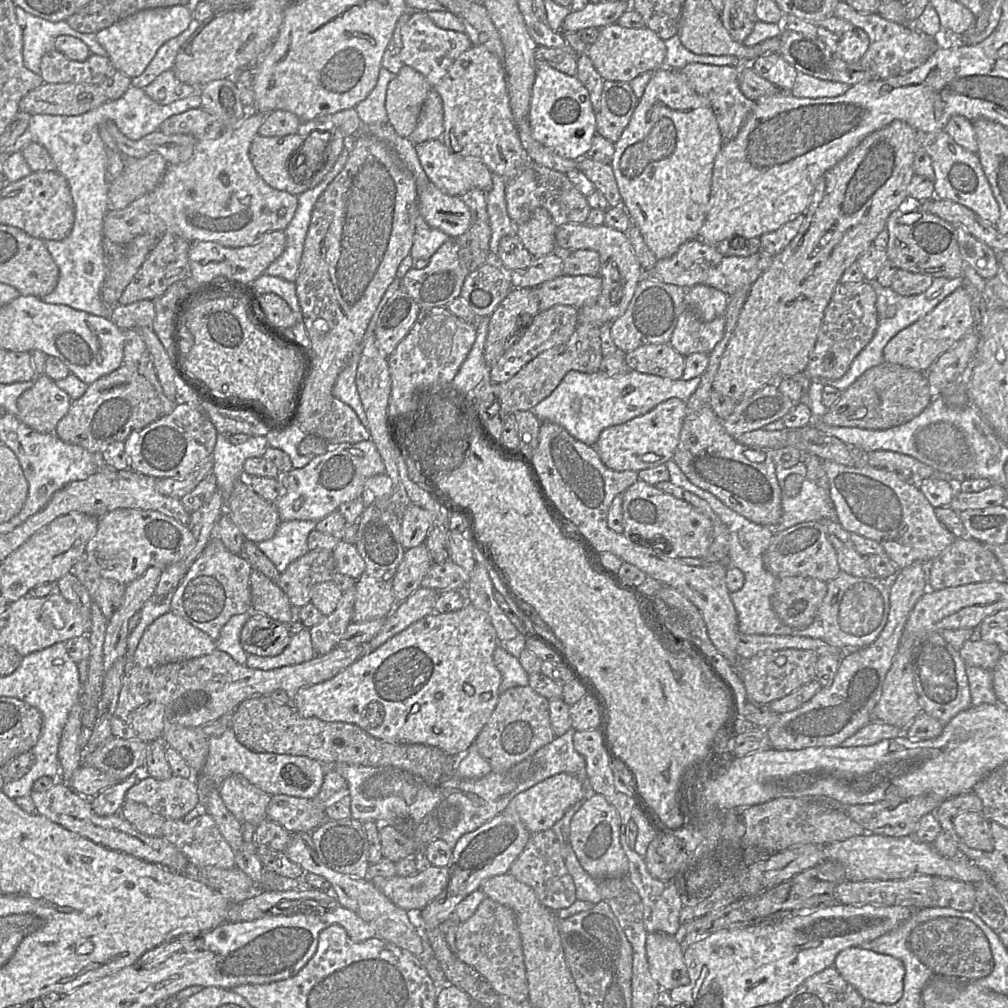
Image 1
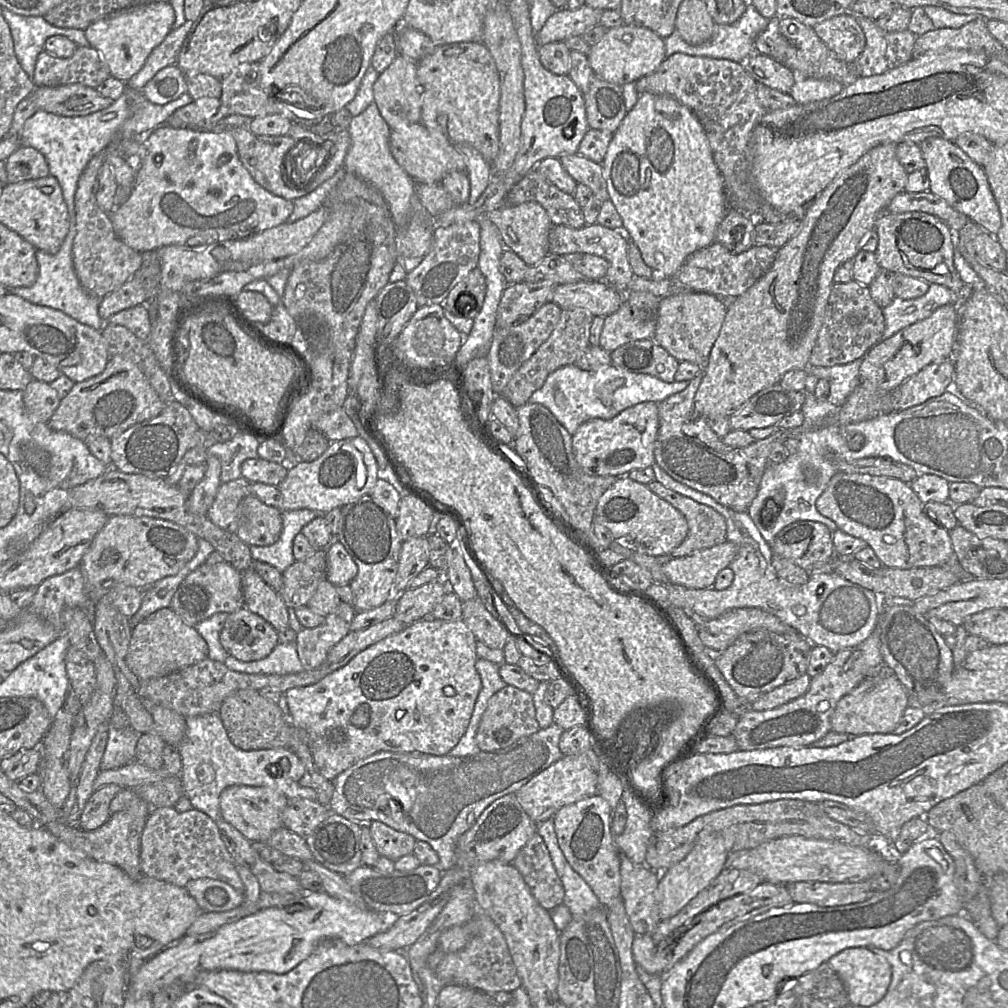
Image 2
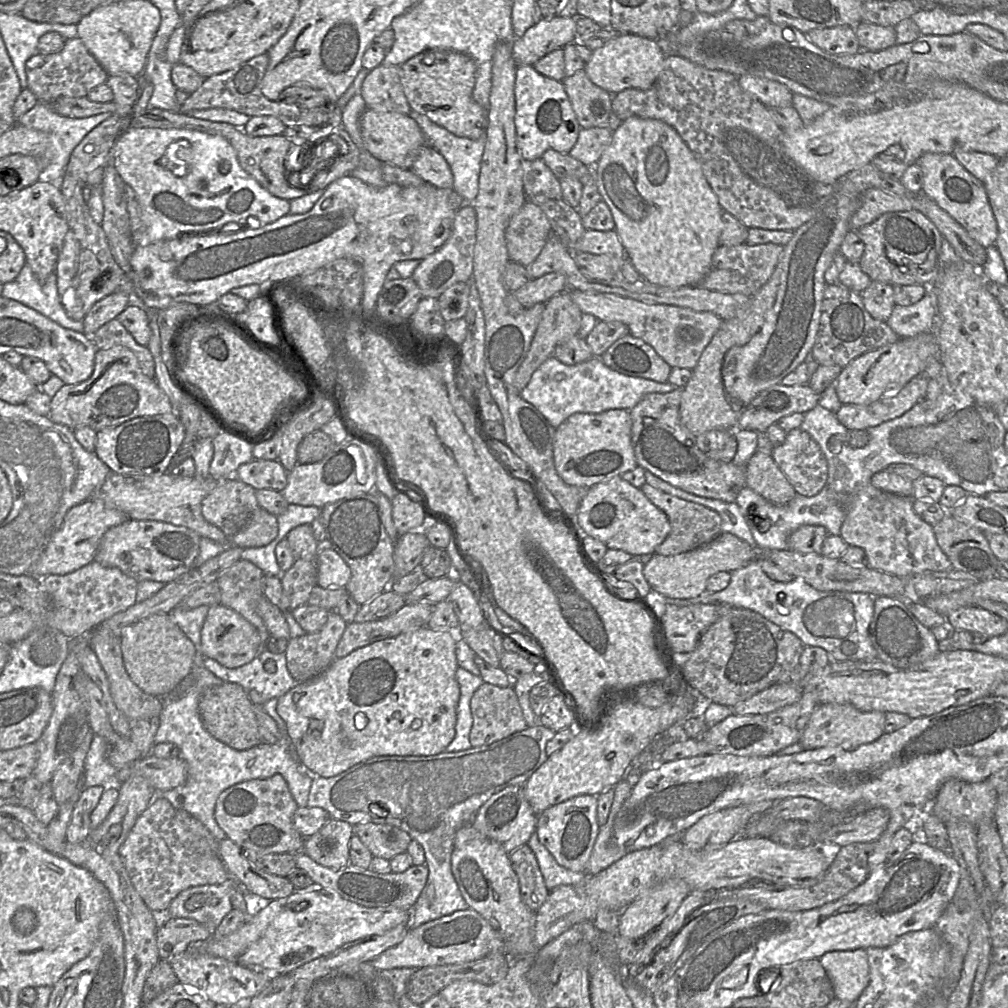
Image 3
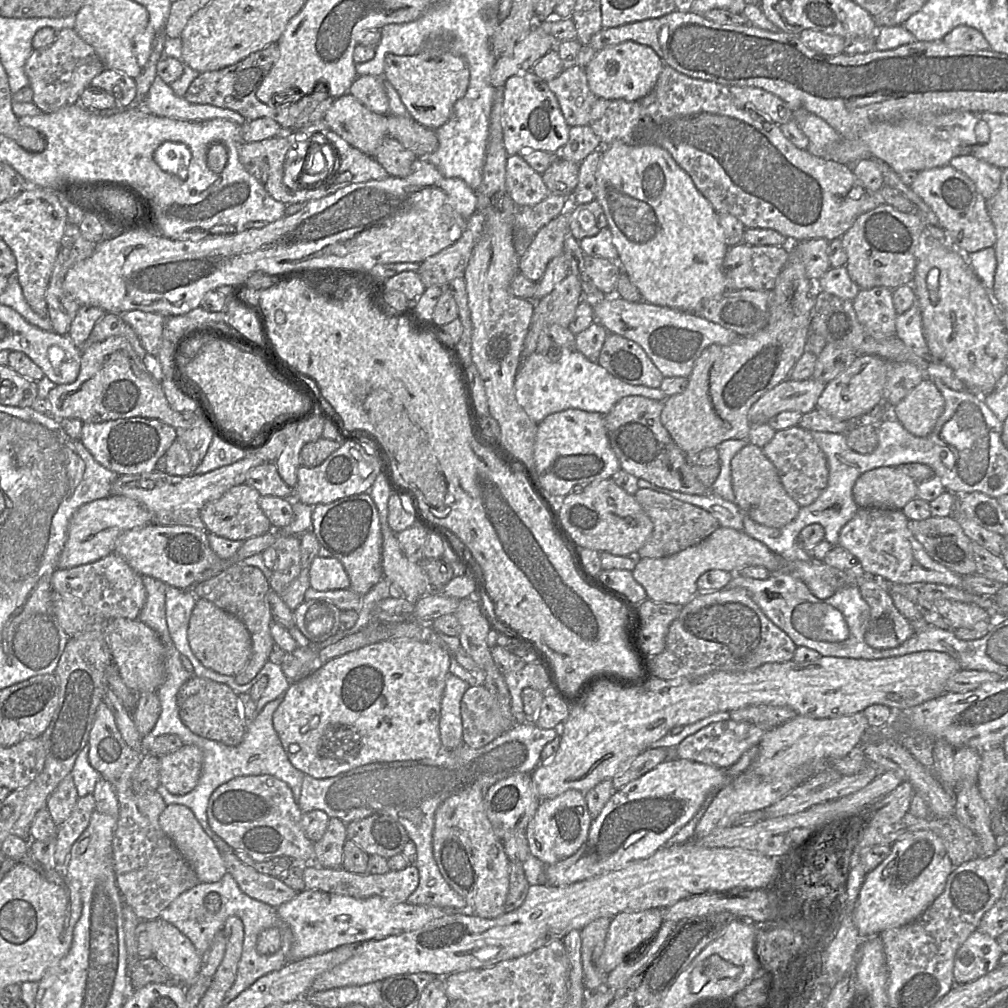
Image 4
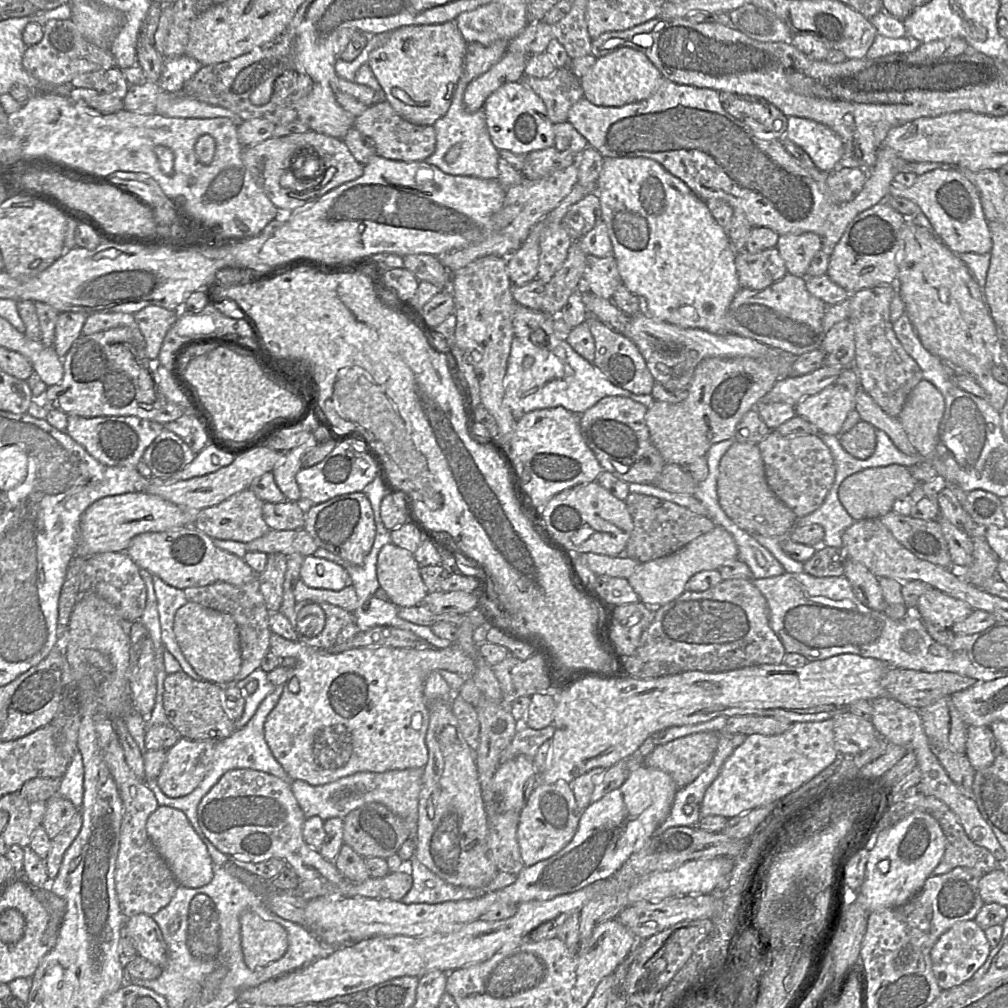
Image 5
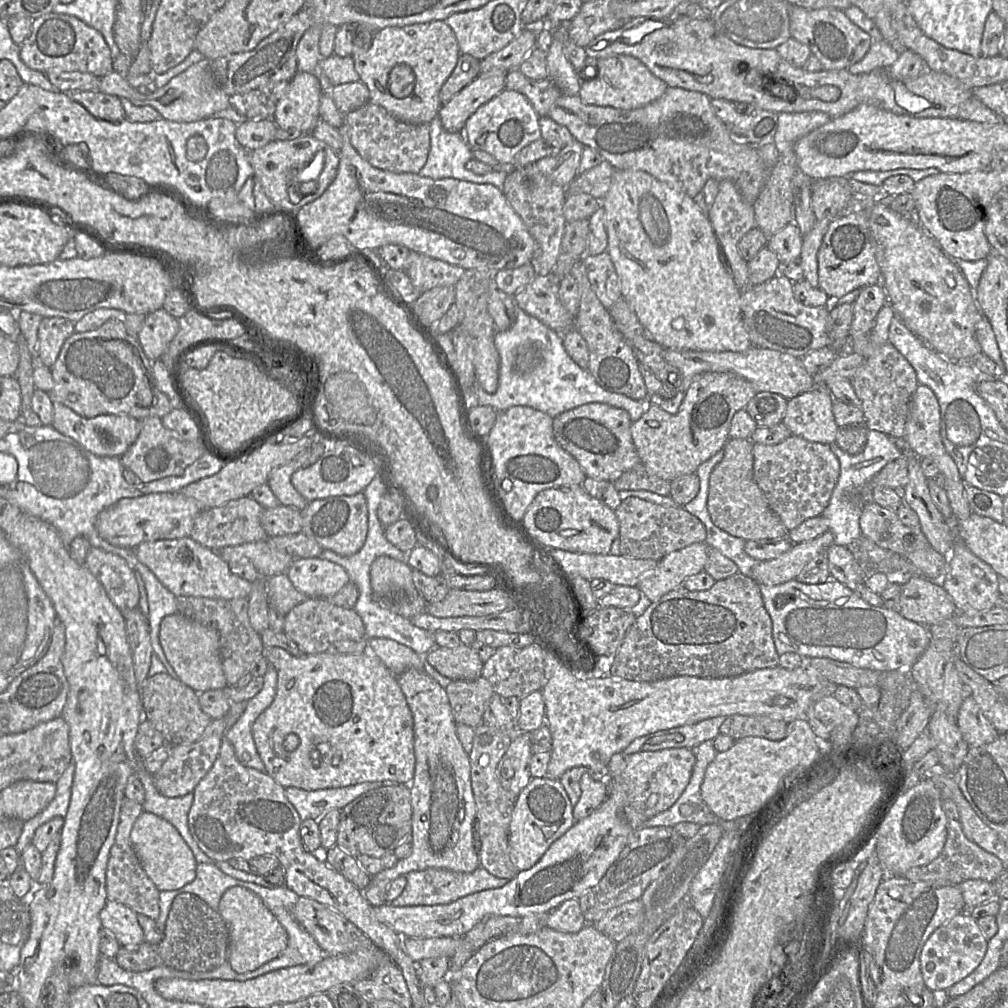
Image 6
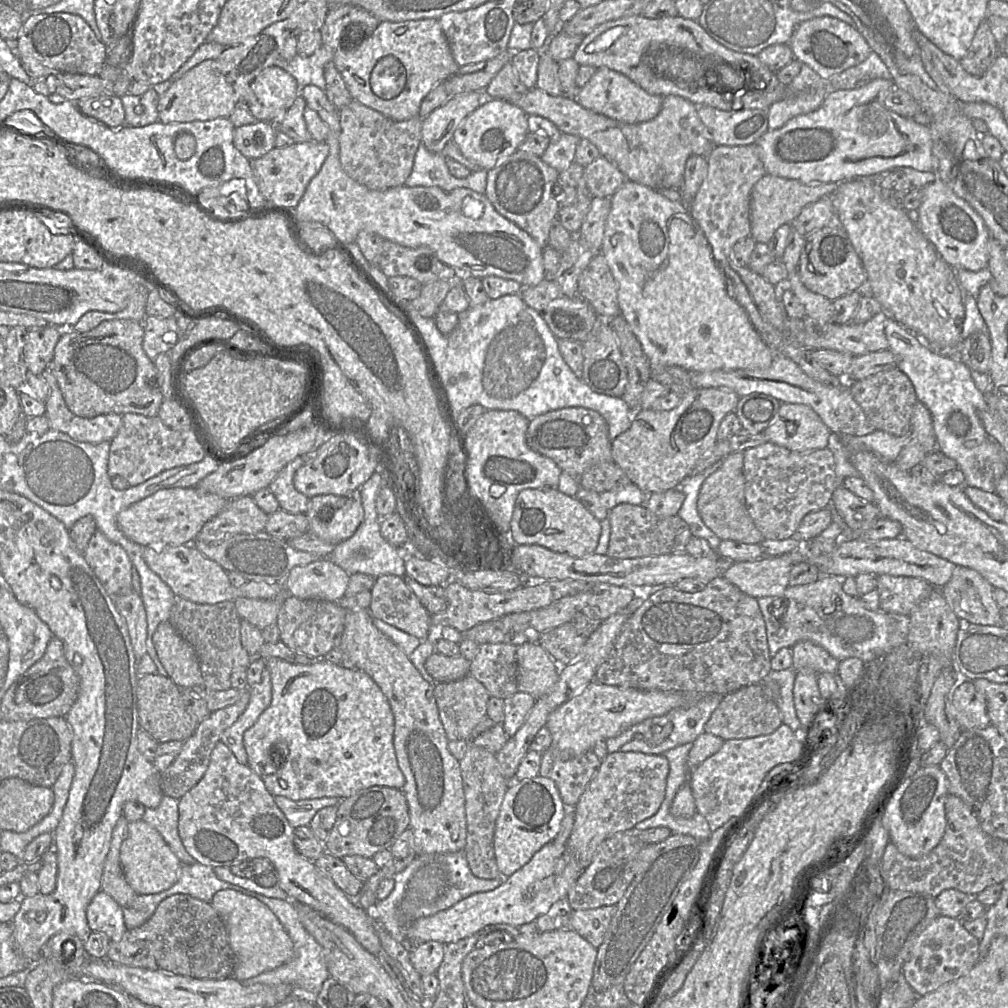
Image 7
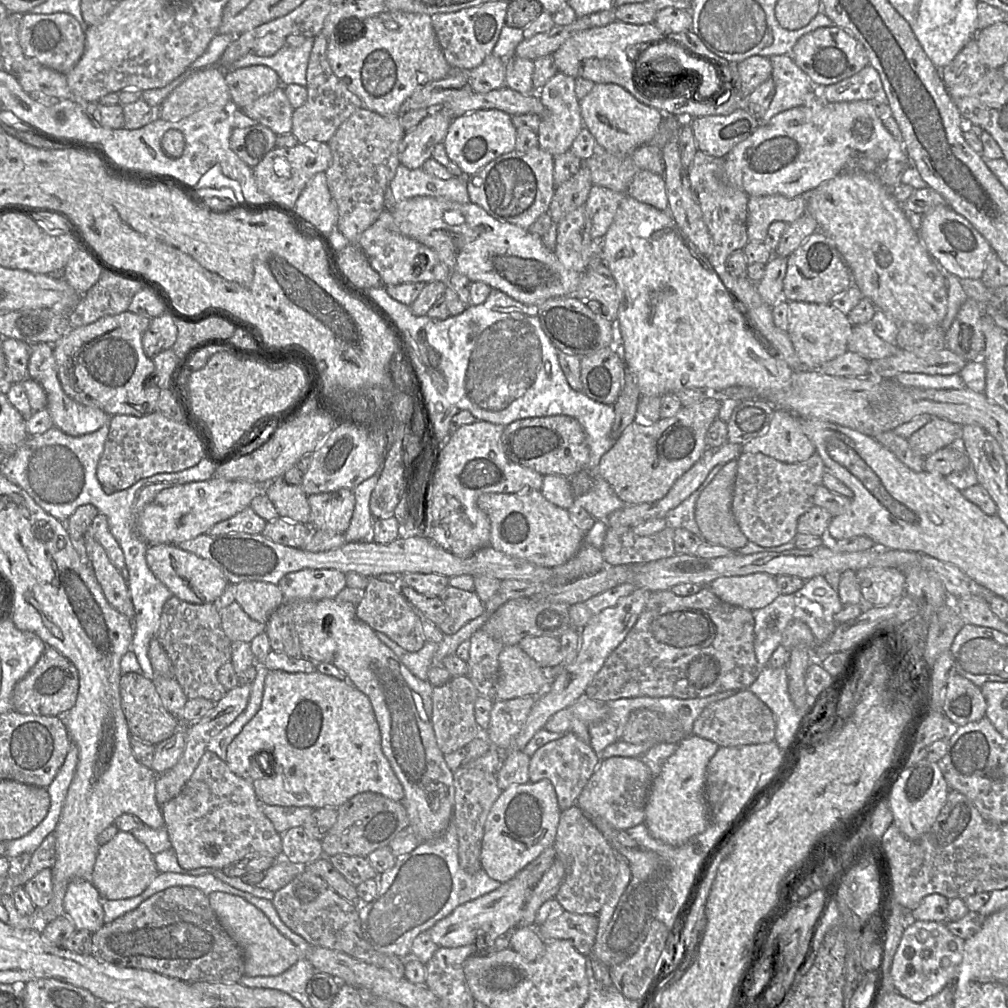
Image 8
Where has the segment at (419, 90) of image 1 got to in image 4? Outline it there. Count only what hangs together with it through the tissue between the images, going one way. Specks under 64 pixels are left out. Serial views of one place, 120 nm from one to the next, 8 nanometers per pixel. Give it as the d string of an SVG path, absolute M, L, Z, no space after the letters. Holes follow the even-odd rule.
M358 76L352 83L348 93L370 111L380 115L390 114L389 100L381 77Z

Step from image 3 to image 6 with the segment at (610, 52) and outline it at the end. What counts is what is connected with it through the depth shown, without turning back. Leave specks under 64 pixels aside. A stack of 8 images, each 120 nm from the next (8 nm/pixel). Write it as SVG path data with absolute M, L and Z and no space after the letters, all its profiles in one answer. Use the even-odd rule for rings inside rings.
M616 55L598 59L596 75L581 82L578 96L585 104L633 110L660 98L668 86L653 75L638 59L628 55Z

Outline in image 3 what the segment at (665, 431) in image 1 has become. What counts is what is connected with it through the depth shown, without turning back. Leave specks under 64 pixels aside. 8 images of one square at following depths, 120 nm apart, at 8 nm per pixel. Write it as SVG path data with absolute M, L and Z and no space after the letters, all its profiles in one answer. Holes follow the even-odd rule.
M625 409L570 415L555 429L553 460L557 473L568 485L590 488L635 469L638 464L631 442L631 426L630 412Z

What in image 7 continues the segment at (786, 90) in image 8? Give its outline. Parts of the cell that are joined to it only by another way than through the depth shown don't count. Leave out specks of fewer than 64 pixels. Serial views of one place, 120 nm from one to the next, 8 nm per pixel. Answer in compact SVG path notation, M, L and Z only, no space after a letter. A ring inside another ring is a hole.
M802 64L799 74L787 85L787 97L768 108L768 129L777 130L792 118L817 110L830 93L828 80L823 80L810 67Z

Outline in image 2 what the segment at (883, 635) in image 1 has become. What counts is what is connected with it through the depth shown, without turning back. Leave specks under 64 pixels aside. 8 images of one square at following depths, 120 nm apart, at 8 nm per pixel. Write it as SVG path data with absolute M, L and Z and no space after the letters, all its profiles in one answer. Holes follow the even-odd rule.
M878 624L862 643L834 655L824 671L813 677L808 691L782 706L765 711L750 710L739 716L732 733L739 750L776 747L809 747L831 731L831 716L839 700L883 665Z

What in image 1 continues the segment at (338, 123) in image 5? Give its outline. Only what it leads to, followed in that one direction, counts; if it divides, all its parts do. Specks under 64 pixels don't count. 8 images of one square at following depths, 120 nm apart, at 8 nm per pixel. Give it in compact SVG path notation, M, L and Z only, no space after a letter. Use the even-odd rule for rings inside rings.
M438 139L417 144L415 149L430 182L450 196L461 197L472 189L480 189L487 192L493 186L494 175L479 158L462 157L454 154Z

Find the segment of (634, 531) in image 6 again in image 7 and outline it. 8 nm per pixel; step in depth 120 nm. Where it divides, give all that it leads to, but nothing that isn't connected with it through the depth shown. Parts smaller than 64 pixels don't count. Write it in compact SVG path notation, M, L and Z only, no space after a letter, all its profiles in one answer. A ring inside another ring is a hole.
M621 503L609 511L610 538L607 555L612 558L632 559L685 552L693 536L688 524L678 515L660 517L645 505Z

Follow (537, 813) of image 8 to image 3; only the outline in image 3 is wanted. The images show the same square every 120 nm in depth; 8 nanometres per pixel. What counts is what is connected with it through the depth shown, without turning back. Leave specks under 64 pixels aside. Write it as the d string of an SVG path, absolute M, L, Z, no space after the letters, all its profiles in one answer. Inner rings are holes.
M580 795L553 805L537 816L535 833L557 863L573 872L586 870L599 833L597 796Z

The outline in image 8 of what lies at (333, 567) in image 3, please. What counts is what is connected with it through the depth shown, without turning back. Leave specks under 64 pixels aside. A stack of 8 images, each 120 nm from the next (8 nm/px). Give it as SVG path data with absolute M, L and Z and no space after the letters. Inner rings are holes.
M302 569L290 572L279 582L284 599L319 601L335 599L345 588L346 574L336 569Z

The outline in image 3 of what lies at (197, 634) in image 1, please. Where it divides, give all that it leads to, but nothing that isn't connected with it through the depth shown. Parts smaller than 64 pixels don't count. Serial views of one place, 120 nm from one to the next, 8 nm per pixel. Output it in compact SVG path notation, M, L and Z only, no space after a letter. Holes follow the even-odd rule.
M153 614L130 624L121 630L120 638L125 669L131 680L147 694L166 696L197 665L194 644L169 614Z

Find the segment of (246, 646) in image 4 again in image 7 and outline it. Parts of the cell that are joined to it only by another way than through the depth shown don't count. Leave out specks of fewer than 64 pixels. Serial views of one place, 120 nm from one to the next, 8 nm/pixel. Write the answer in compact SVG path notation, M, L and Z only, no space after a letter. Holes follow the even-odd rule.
M165 621L153 634L157 656L167 676L180 688L202 686L203 678L194 648Z

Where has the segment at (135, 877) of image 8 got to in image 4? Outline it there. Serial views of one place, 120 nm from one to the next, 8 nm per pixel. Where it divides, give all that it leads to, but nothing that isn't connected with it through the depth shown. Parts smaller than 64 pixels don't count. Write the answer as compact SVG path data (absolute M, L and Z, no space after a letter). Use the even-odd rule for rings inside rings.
M169 804L159 816L159 825L177 850L190 864L200 882L216 882L227 873L221 853L203 830L194 813L184 805Z

